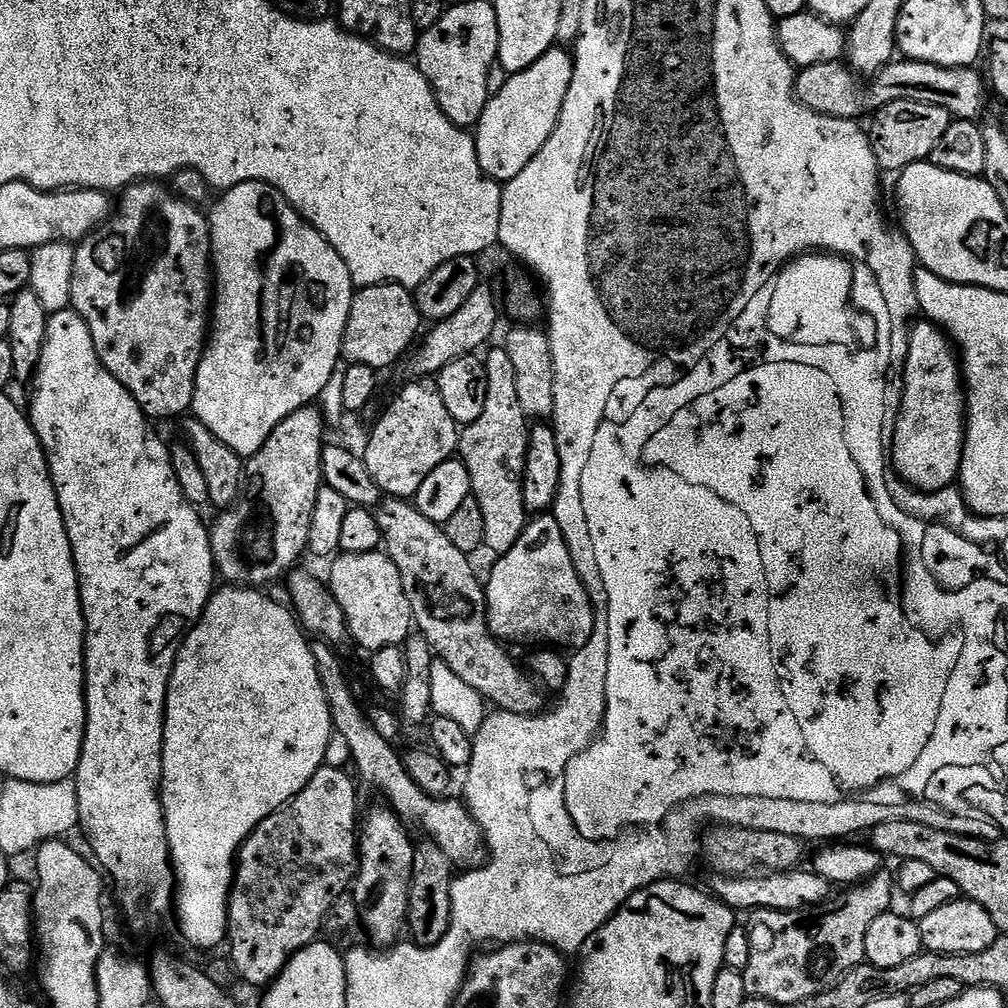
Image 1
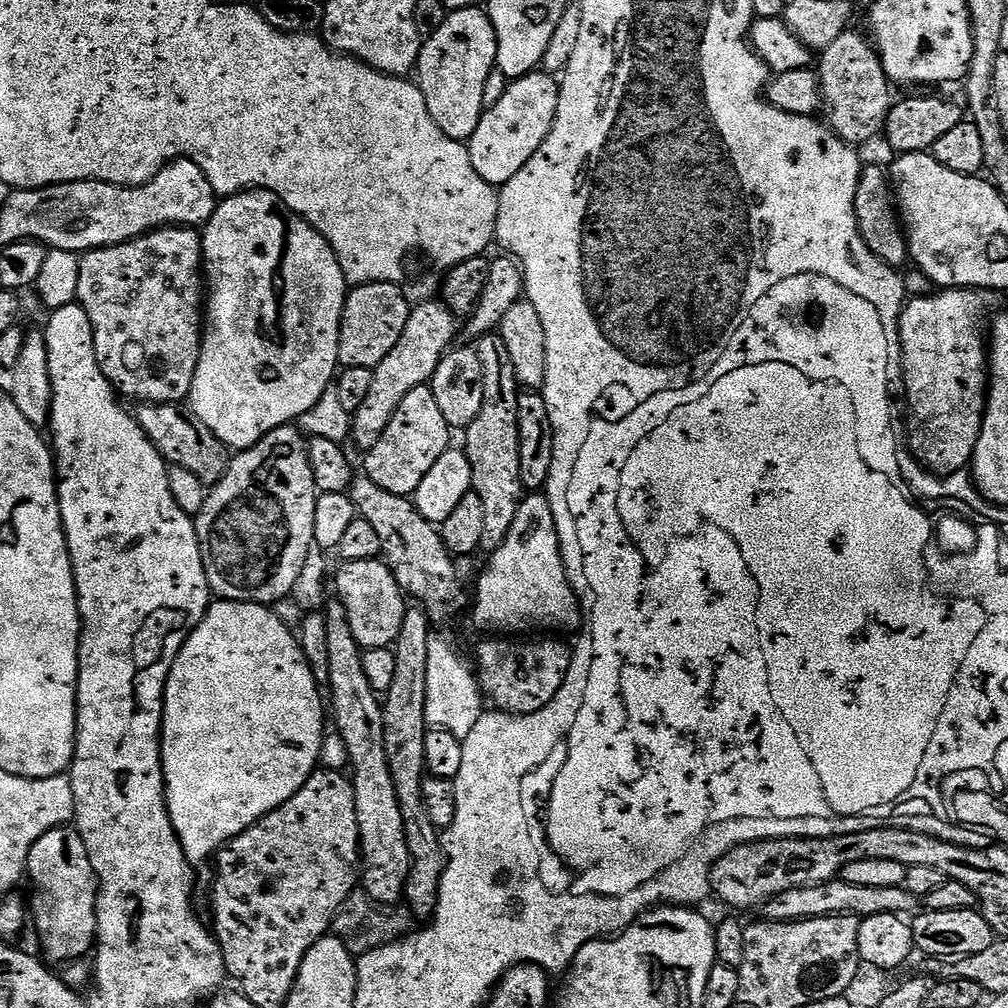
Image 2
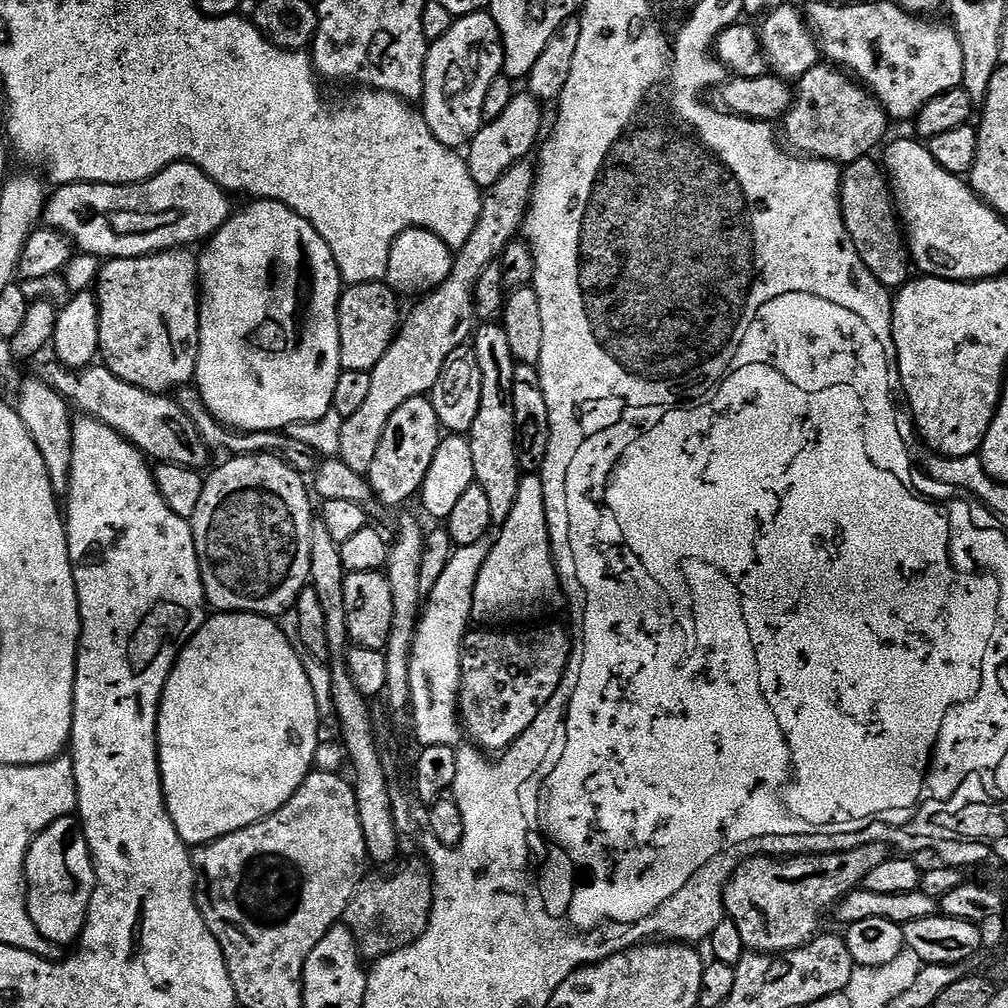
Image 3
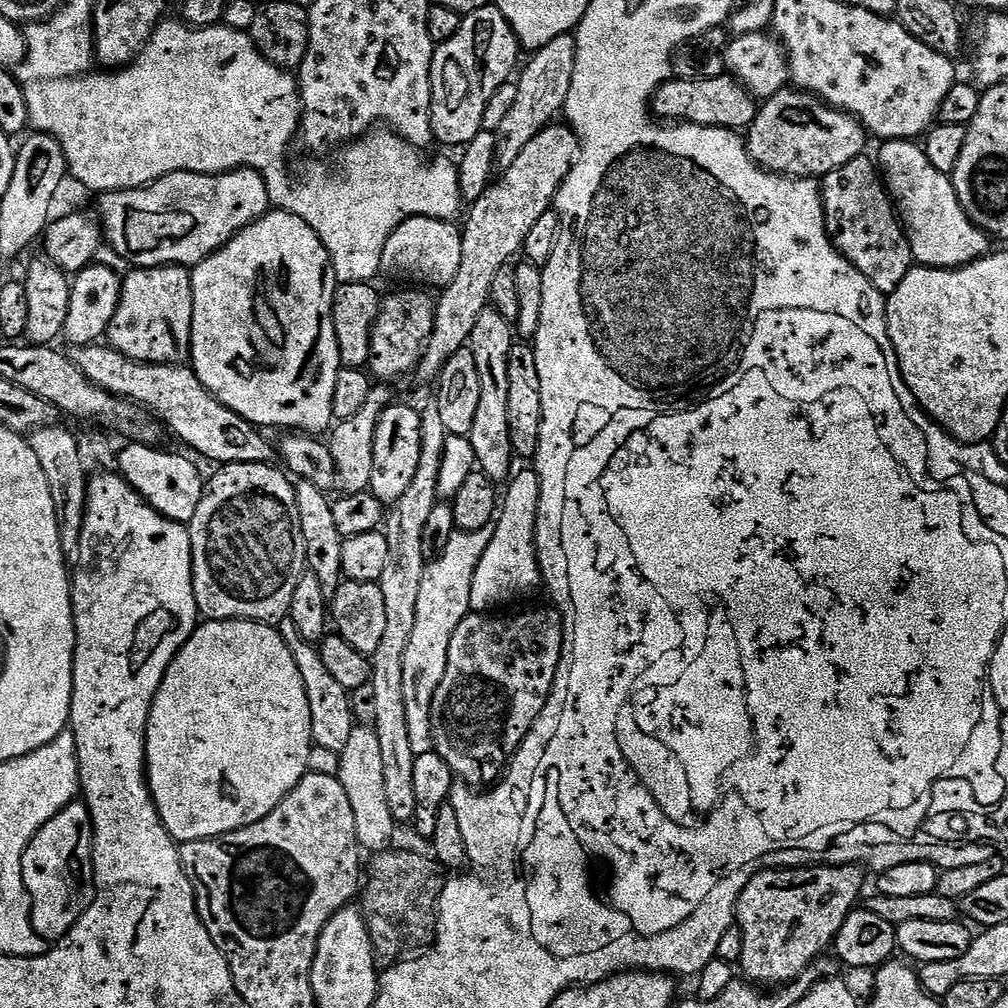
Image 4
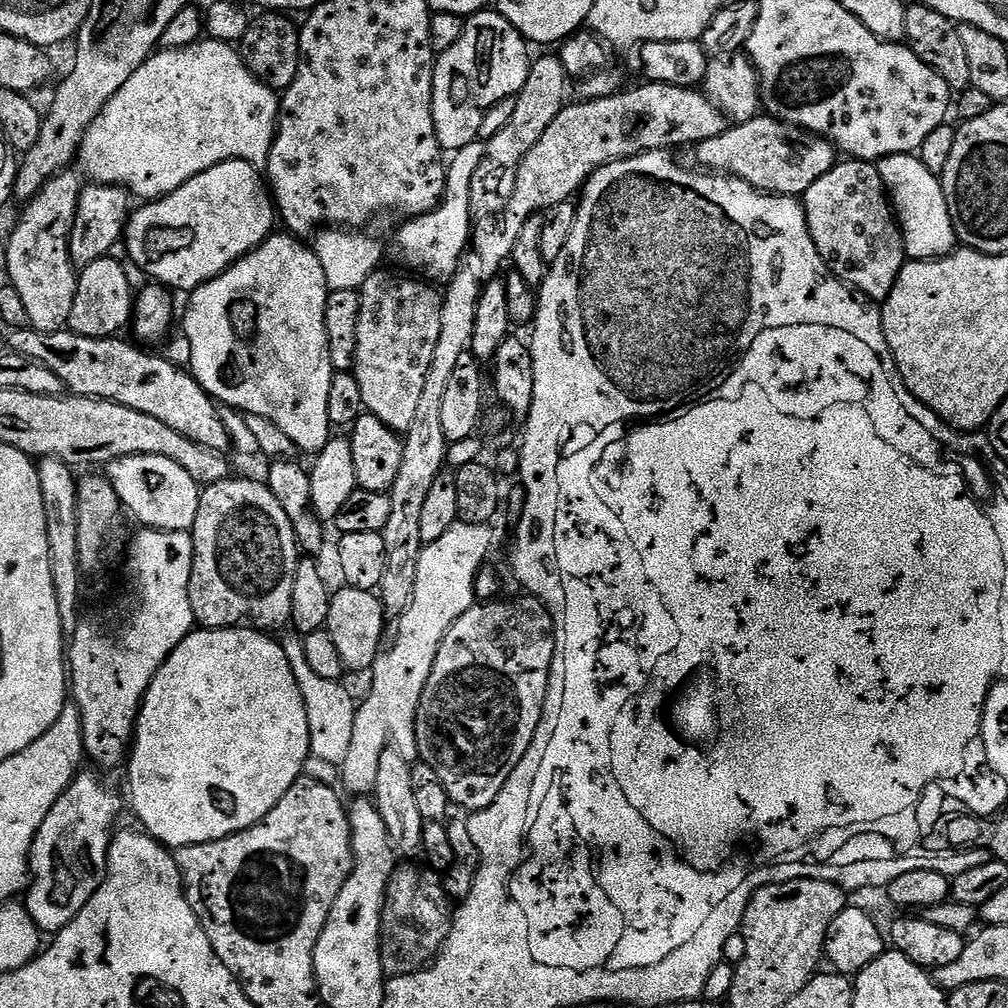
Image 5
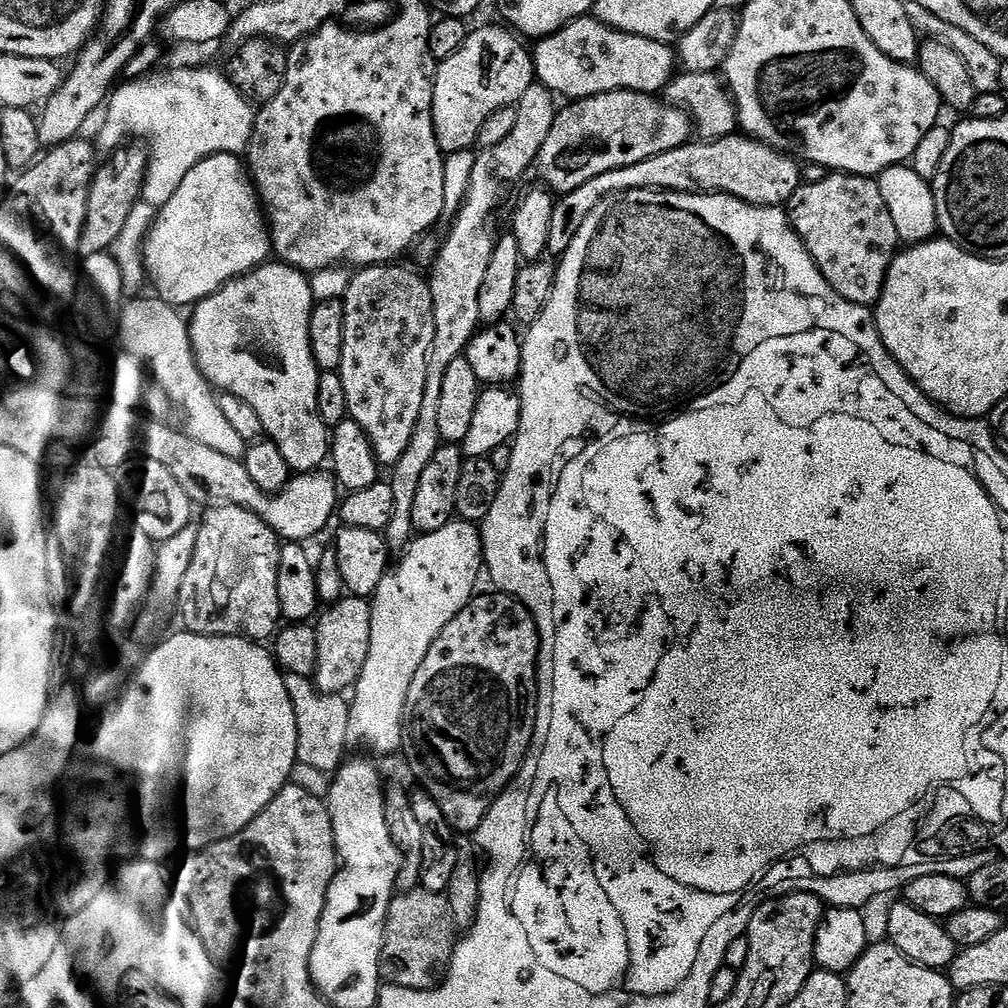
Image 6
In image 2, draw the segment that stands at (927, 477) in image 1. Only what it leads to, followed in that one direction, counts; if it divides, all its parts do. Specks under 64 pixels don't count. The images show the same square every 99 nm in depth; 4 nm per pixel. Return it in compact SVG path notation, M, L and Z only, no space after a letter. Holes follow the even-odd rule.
M950 288L920 294L909 299L900 311L900 358L904 366L906 395L907 445L919 462L937 476L949 476L965 471L984 421L984 406L988 398L989 345L986 343L984 315L995 306L991 291L978 288Z

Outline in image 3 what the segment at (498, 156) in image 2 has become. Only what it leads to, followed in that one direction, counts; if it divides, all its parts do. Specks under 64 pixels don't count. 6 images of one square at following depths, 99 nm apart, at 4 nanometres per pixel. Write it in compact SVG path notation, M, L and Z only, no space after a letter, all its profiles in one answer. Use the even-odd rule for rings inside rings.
M531 94L523 95L513 95L510 106L506 106L506 110L502 110L502 114L498 114L498 118L487 121L480 129L480 133L472 139L471 144L467 145L468 169L481 190L494 186L494 182L500 180L500 176L507 168L513 168L514 165L528 158L532 147L534 147L534 152L541 139L540 123L544 120L543 114L540 113L541 101ZM536 139L538 139L537 144Z

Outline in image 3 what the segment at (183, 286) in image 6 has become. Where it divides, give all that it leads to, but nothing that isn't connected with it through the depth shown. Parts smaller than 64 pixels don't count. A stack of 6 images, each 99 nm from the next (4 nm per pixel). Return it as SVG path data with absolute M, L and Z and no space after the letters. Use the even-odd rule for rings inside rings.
M183 162L169 164L157 176L151 176L149 180L144 180L141 184L62 184L55 191L56 193L53 196L51 193L47 197L42 215L43 223L47 227L55 228L57 232L61 232L64 236L68 237L83 255L98 256L104 262L121 260L122 258L149 256L151 252L169 252L171 248L188 248L189 246L193 246L192 244L198 243L197 245L199 245L201 242L207 242L228 221L228 217L234 211L234 204L228 201L230 196L225 189L219 188L201 168L196 168L192 164Z

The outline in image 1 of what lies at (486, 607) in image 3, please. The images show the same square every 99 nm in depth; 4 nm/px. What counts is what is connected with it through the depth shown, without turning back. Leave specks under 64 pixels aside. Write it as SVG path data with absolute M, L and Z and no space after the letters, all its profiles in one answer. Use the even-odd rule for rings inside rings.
M533 515L522 530L522 538L518 538L518 542L514 542L514 546L510 546L510 550L497 560L500 561L493 566L488 580L486 576L488 631L497 640L517 640L520 644L529 640L536 644L532 646L555 646L560 650L577 650L590 642L595 628L595 610L591 596L574 566L574 558L566 546L562 526L558 526L555 515Z

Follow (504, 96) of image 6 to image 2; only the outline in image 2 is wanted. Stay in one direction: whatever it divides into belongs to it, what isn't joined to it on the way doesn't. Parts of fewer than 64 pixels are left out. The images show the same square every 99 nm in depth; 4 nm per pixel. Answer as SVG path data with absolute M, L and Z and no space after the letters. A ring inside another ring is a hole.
M483 7L474 8L457 8L449 11L446 22L442 22L439 30L434 30L432 36L427 37L420 45L420 57L414 69L414 80L418 87L422 90L422 98L426 98L426 110L430 110L430 118L434 118L434 122L438 126L438 130L442 130L444 136L449 136L455 140L463 140L465 142L472 139L474 130L478 130L478 122L484 116L484 103L482 102L482 93L486 87L486 78L490 78L490 74L496 68L496 55L498 54L498 42L496 41L496 31L492 25L492 19L489 18L487 11Z

